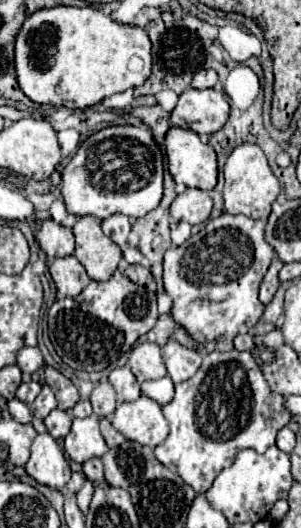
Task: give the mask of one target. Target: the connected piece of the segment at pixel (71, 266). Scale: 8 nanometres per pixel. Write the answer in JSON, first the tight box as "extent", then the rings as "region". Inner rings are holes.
{"extent":[50,256,90,298],"region":[[[74,256],[54,258],[50,262],[50,274],[52,274],[52,280],[56,284],[58,298],[66,298],[66,296],[74,298],[90,282],[84,266]]]}

